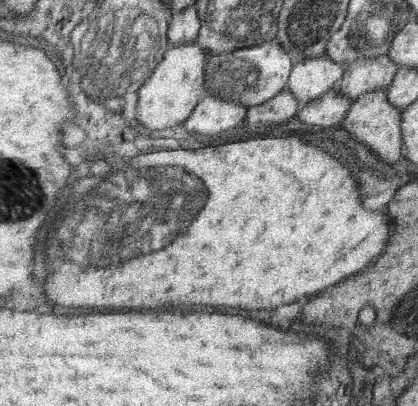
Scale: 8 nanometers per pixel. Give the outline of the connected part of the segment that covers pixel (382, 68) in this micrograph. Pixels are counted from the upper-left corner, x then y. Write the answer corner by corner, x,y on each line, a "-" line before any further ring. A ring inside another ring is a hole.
388,53
379,57
368,57
349,64
346,74
338,84
340,92
356,101
368,92
378,92
388,88
394,81
400,65

